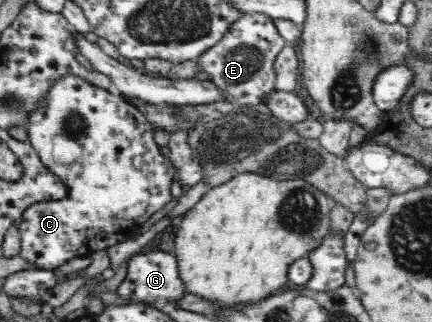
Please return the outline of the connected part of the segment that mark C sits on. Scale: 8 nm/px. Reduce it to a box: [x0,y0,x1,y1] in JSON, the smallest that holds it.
[16,75,176,273]

